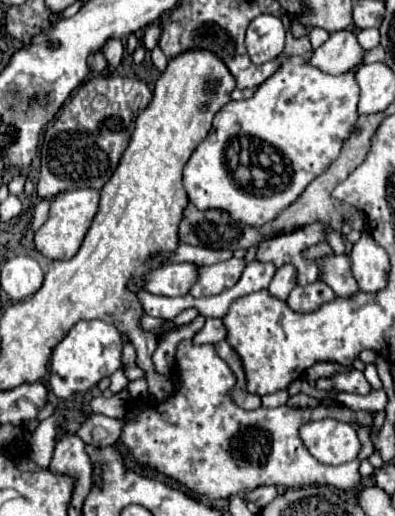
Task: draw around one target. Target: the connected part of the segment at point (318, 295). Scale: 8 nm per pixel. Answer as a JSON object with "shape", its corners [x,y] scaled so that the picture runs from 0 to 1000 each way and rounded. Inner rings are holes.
{"shape":[[[797,545],[797,548],[767,552],[767,607],[803,599],[838,579],[848,579],[848,568],[823,548]]]}

